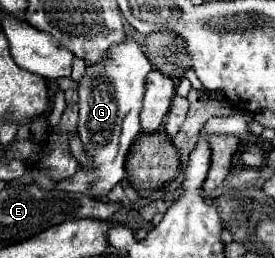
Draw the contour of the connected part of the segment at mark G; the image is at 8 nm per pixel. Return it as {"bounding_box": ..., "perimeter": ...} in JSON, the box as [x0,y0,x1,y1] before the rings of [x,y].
{"bounding_box":[56,38,152,200],"perimeter":[[[132,38],[112,46],[102,62],[92,64],[86,70],[86,76],[80,80],[78,88],[78,136],[84,144],[86,154],[92,160],[92,168],[84,168],[80,164],[80,170],[74,176],[56,184],[58,190],[80,192],[92,196],[92,200],[98,200],[106,196],[126,176],[124,160],[132,142],[140,134],[140,106],[144,98],[144,80],[150,70],[152,64],[144,56],[140,44]]]}

